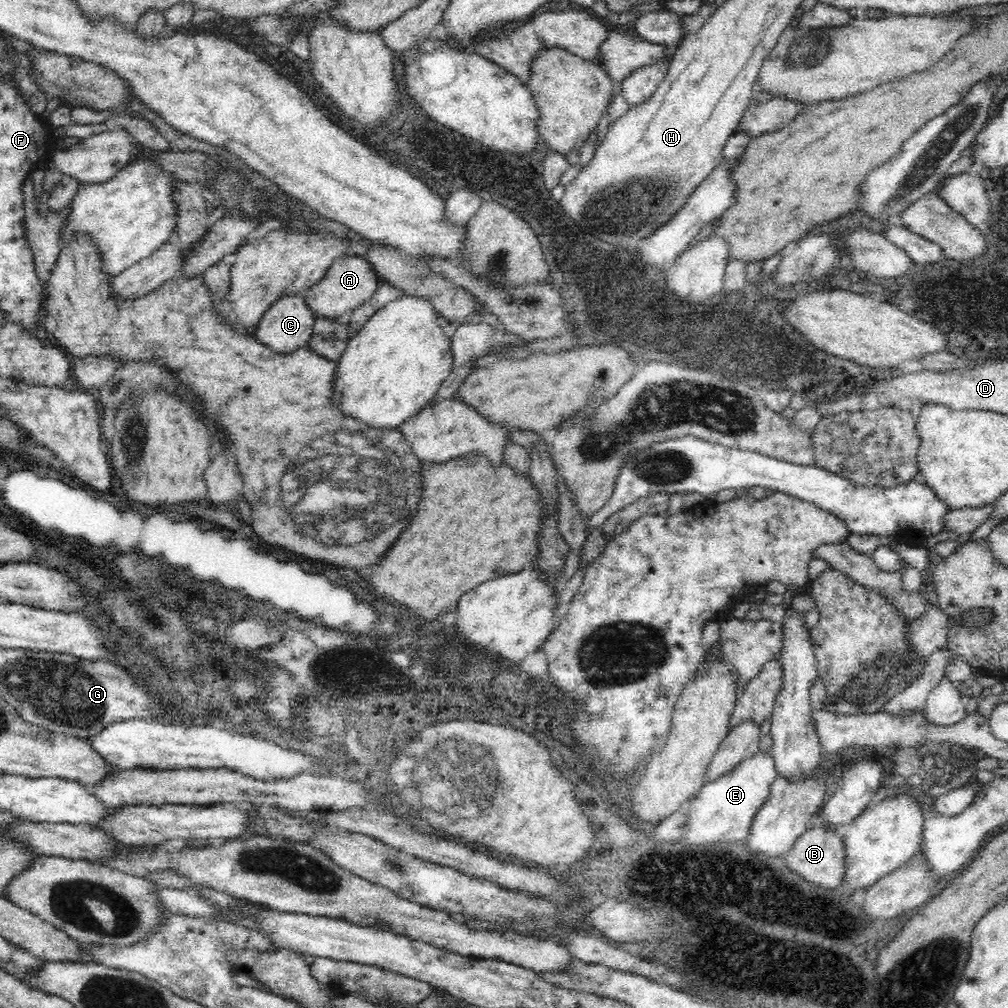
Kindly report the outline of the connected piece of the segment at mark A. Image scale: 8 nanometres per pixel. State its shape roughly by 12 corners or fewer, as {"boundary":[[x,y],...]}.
{"boundary":[[342,256],[304,291],[316,316],[338,318],[382,280],[368,261]]}

